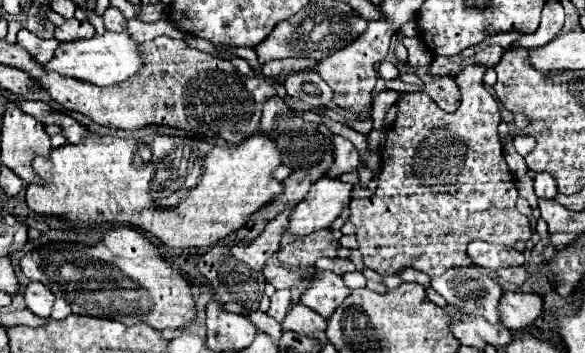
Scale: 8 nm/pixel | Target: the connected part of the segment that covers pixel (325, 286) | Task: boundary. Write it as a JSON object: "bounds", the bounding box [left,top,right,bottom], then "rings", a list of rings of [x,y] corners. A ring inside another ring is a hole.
{"bounds":[301,270,351,318],"rings":[[[317,270],[301,294],[301,304],[309,306],[323,318],[329,318],[333,310],[351,294],[351,290],[343,284],[343,278],[335,272]]]}

